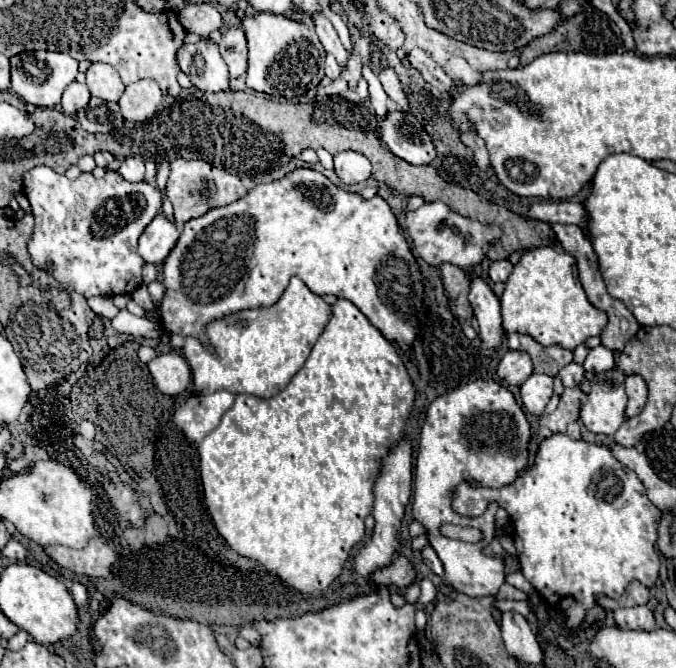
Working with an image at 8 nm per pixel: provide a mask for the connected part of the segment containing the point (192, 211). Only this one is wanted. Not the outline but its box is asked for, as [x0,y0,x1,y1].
[166,159,248,225]

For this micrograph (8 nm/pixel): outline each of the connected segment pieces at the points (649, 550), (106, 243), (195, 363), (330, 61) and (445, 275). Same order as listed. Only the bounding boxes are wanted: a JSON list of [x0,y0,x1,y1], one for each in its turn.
[[454,433,660,629],[24,165,162,297],[184,277,332,397],[324,54,340,80],[440,263,474,321]]

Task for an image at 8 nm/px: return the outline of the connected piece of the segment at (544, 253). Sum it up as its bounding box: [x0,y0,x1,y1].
[500,247,606,351]

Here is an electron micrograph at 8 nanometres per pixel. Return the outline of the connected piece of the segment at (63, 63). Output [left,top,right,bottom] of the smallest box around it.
[10,51,78,107]

